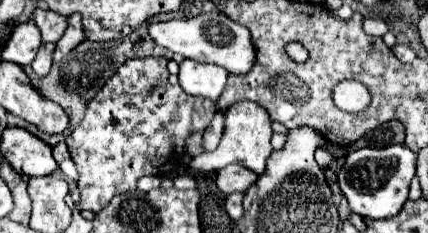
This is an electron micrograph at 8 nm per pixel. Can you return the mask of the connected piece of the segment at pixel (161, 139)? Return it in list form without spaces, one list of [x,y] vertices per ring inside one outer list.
[[[143,57],[125,61],[91,99],[81,125],[65,137],[71,159],[79,171],[79,209],[89,209],[97,213],[111,201],[111,197],[137,189],[139,177],[165,177],[173,173],[185,153],[185,139],[195,131],[205,131],[205,127],[213,119],[215,105],[209,99],[187,95],[179,85],[171,85],[167,77],[169,71],[165,57]]]

